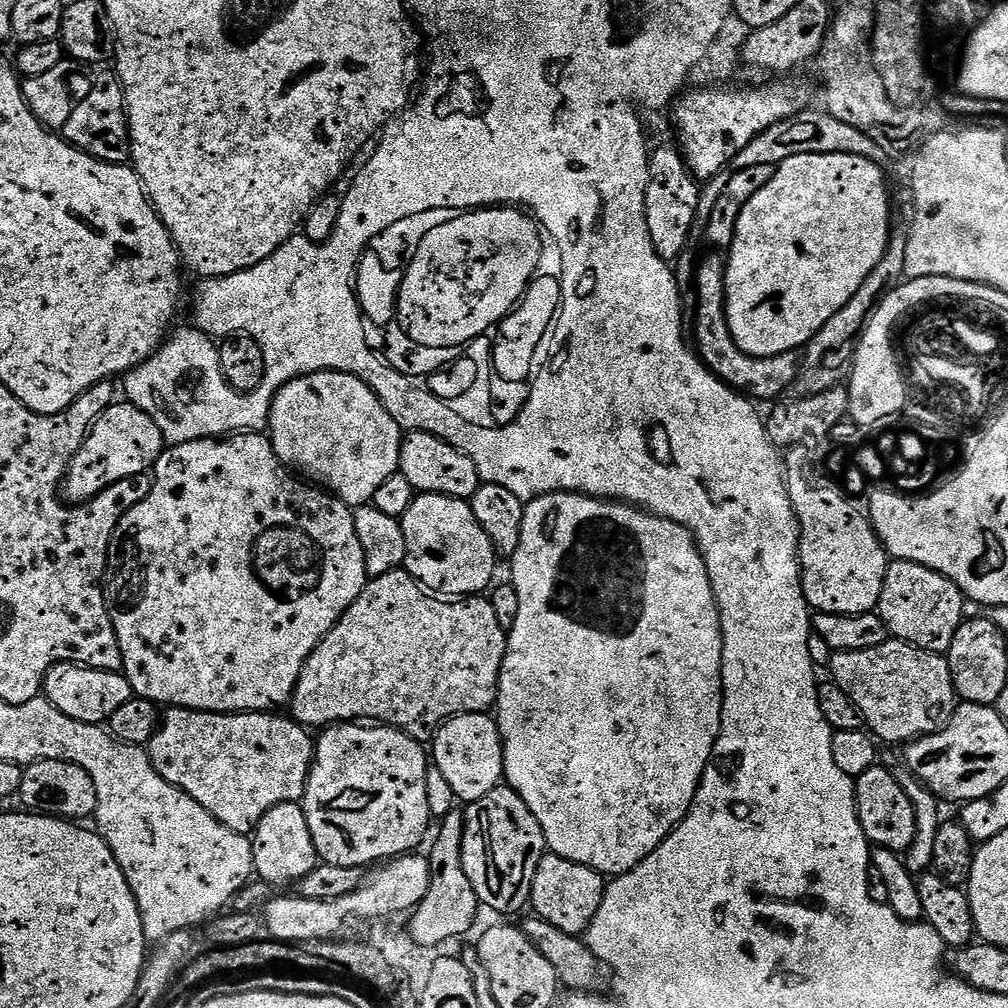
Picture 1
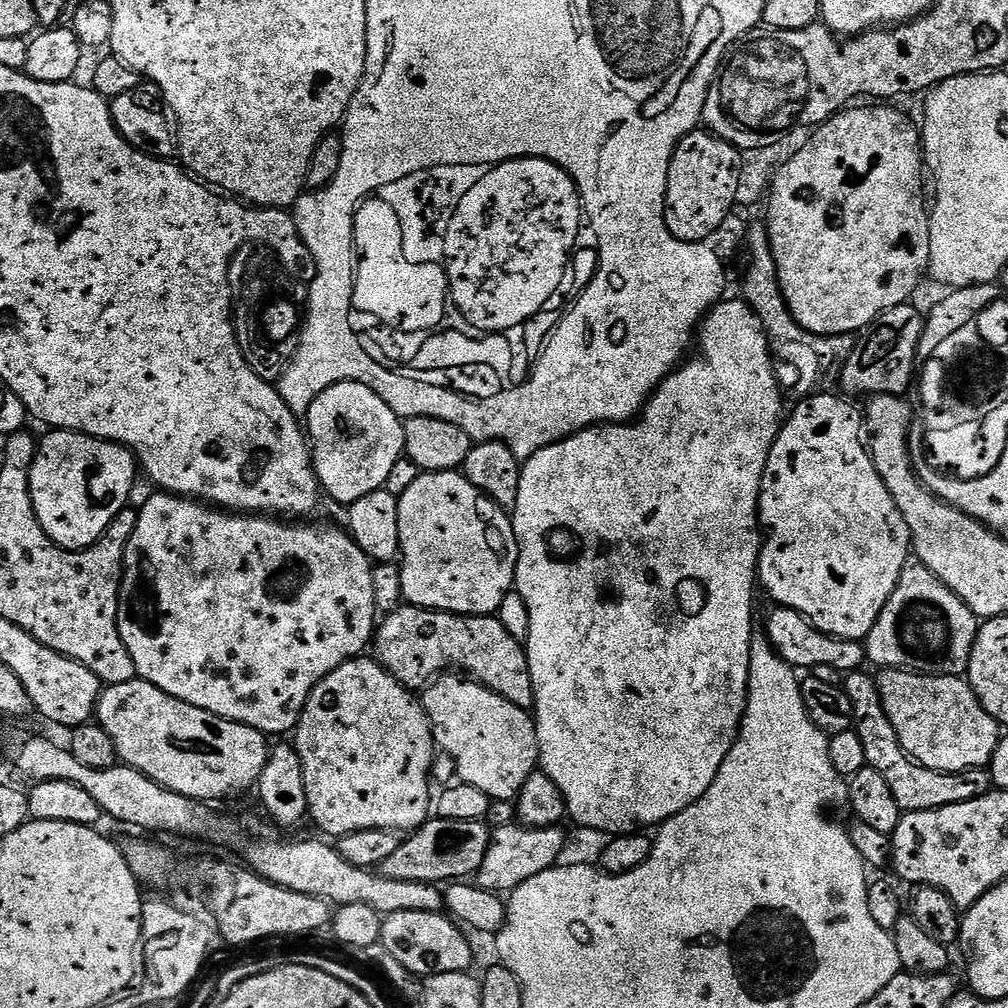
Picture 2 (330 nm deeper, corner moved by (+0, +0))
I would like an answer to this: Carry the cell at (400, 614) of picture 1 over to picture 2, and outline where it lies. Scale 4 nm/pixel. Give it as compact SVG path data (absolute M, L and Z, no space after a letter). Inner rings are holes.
M403 607L394 609L385 620L383 617L379 621L374 633L374 656L404 688L423 690L441 674L449 670L459 670L479 684L485 684L494 694L506 698L506 702L514 702L514 706L528 710L535 705L534 682L530 682L530 666L525 645L510 638L506 626L502 626L502 622L495 615L456 616L452 612L433 612L430 608Z

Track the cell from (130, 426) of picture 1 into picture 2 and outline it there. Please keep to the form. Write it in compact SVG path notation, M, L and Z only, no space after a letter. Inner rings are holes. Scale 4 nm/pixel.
M48 430L45 431L45 433L46 434L44 437L42 435L39 437L36 457L32 463L32 468L28 471L28 477L30 478L28 493L32 495L32 505L36 511L36 517L42 526L42 530L57 546L59 546L59 548L67 548L69 550L83 550L86 548L91 548L93 544L100 541L101 536L104 535L104 531L107 530L114 522L114 518L121 512L121 510L129 507L128 499L130 498L130 490L138 478L138 465L136 462L136 457L130 449L124 448L120 444L115 444L109 440L99 440L98 438L87 436L81 432Z

